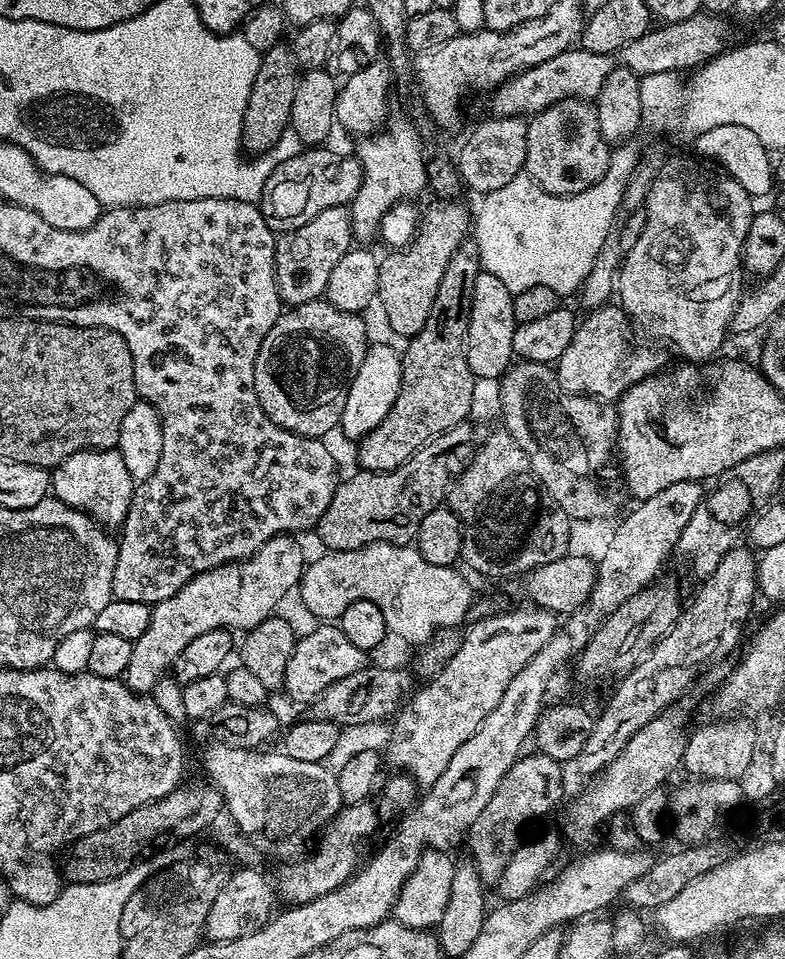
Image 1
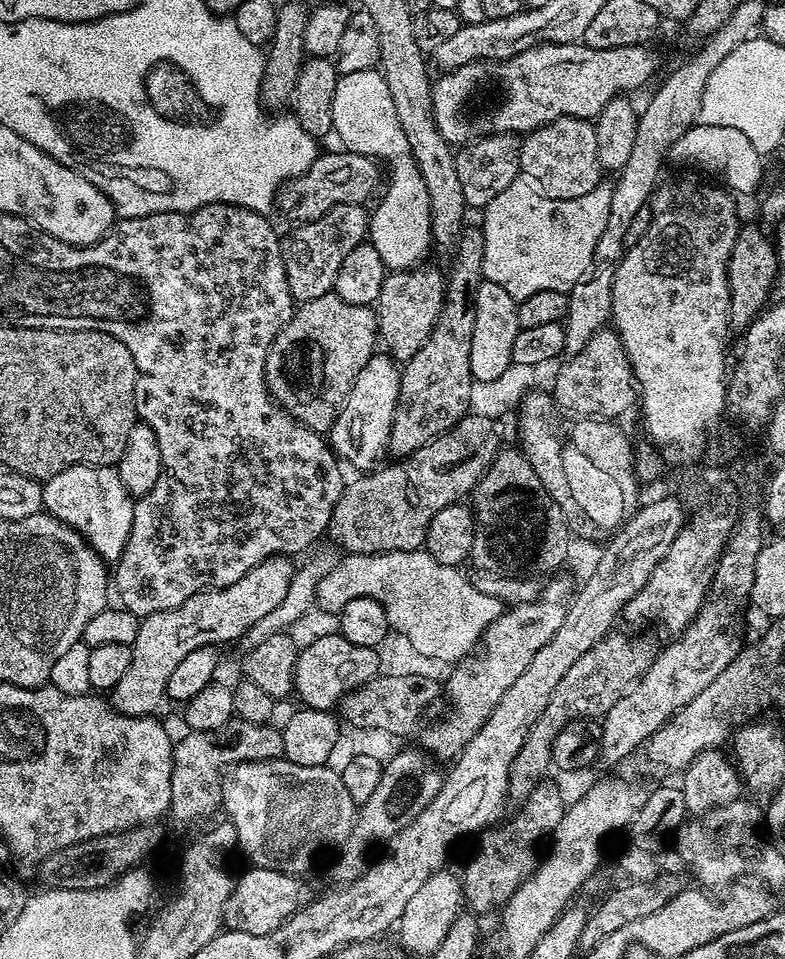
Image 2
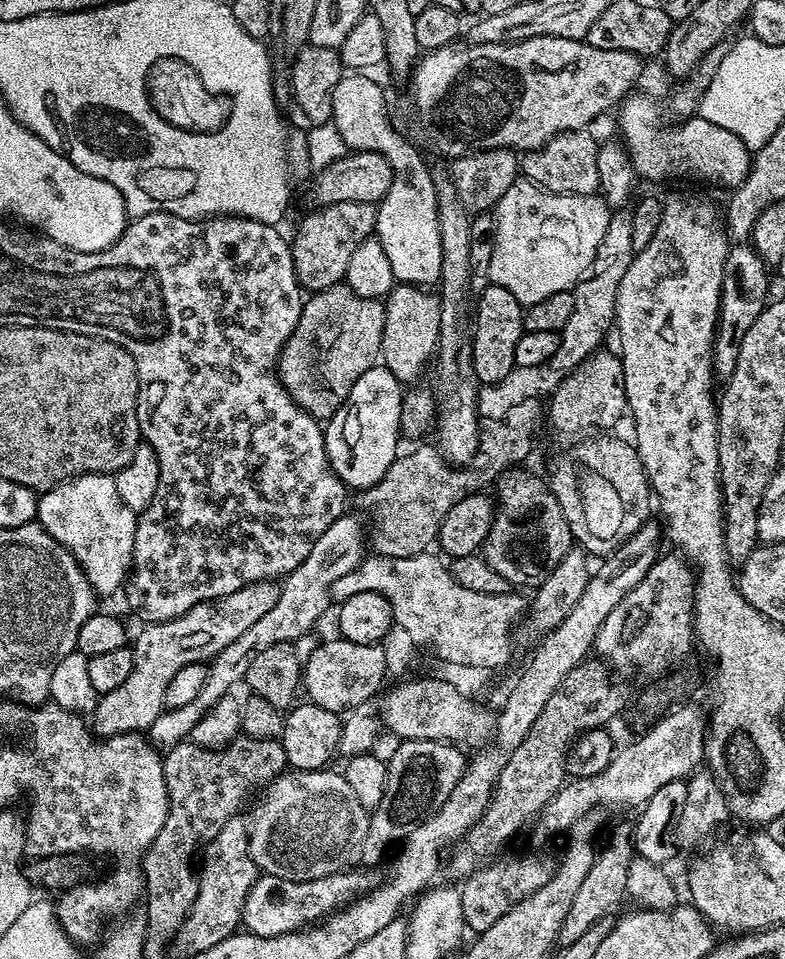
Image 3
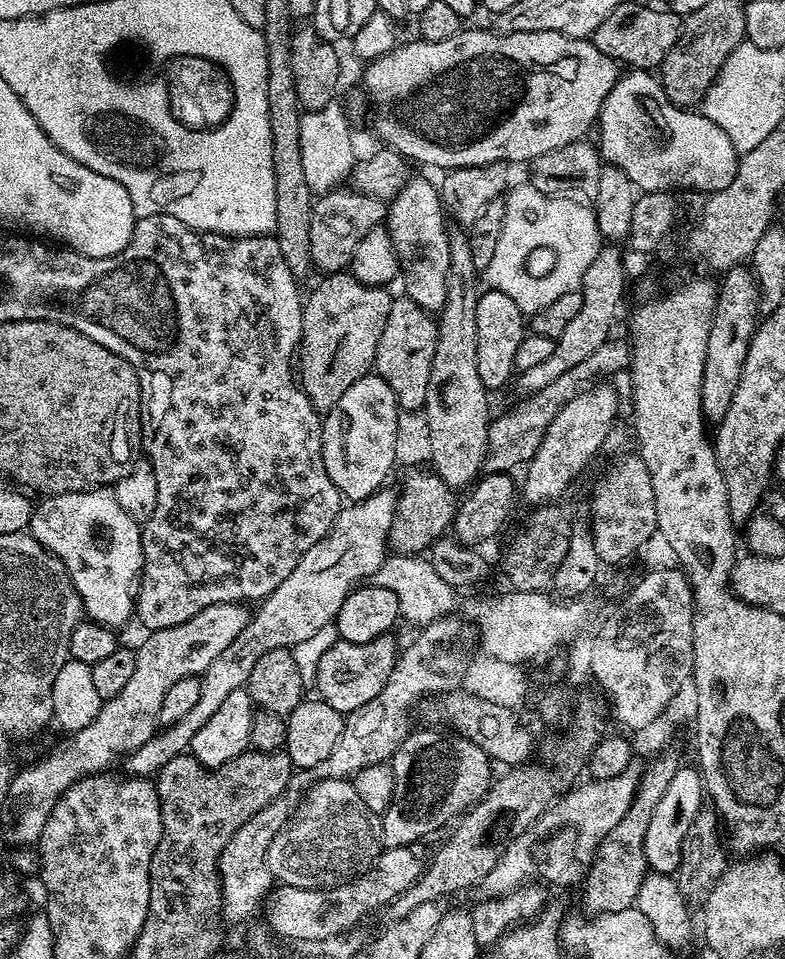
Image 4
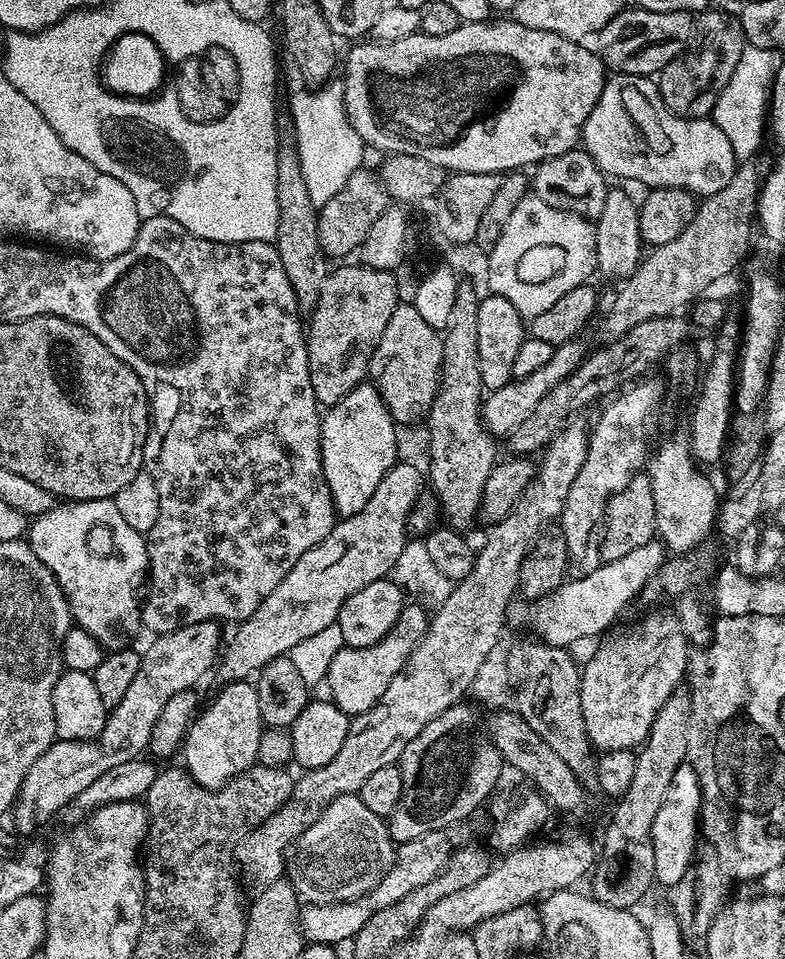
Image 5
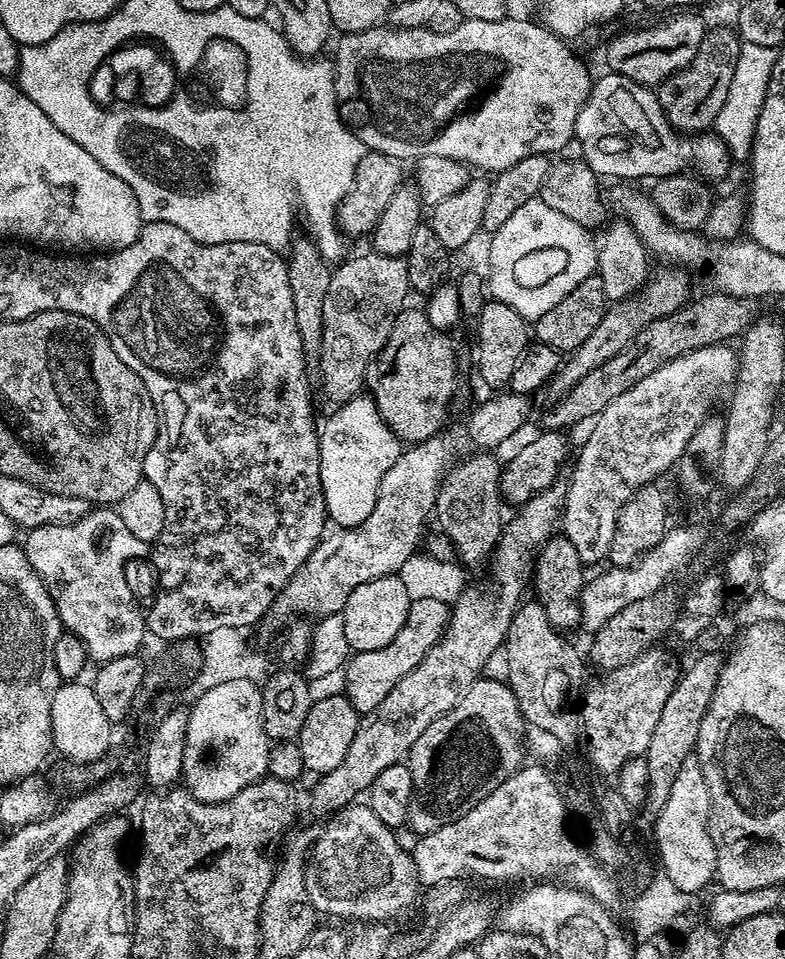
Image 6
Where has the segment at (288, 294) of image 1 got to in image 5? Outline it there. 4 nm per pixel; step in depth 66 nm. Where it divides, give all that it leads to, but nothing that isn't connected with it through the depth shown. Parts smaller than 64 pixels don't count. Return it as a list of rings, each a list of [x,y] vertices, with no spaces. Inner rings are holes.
[[[359,170],[350,175],[346,184],[332,198],[319,205],[318,208],[316,217],[318,222],[318,242],[324,251],[324,255],[329,258],[335,258],[335,256],[344,256],[340,258],[351,257],[348,255],[351,252],[353,255],[359,249],[360,243],[364,241],[366,234],[370,230],[370,226],[374,226],[374,221],[382,214],[382,210],[388,208],[389,203],[388,192],[384,189],[384,185],[380,183],[375,171]]]

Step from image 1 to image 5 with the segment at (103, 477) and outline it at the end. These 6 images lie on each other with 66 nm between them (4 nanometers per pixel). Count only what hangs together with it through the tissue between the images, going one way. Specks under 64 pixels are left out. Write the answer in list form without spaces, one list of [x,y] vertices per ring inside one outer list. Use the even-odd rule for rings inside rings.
[[[115,499],[111,500],[73,500],[71,502],[57,503],[49,512],[44,512],[40,516],[35,517],[28,525],[26,533],[28,544],[34,550],[34,554],[38,554],[38,558],[45,566],[54,574],[54,578],[58,582],[58,586],[64,592],[64,597],[68,599],[68,609],[72,612],[72,619],[75,627],[86,630],[86,634],[90,634],[105,648],[105,650],[115,650],[118,648],[127,648],[133,643],[132,639],[136,636],[136,631],[141,631],[140,622],[141,605],[138,603],[138,592],[136,596],[136,575],[143,573],[148,566],[148,542],[147,539],[138,530],[133,530],[124,519],[122,514],[118,514],[118,506]]]

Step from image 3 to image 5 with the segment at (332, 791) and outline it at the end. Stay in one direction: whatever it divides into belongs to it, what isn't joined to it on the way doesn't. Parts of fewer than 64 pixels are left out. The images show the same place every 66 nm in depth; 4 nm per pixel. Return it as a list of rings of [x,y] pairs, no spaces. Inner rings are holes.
[[[357,793],[339,795],[287,849],[287,883],[305,903],[340,904],[357,900],[388,872],[395,860],[395,845],[387,821],[371,813]]]

